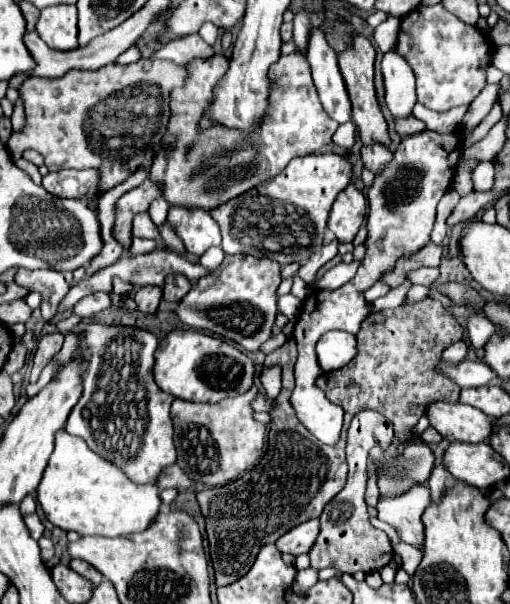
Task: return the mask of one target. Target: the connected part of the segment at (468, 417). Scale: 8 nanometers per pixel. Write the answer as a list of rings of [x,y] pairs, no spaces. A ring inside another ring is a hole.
[[[435,402],[427,406],[431,426],[449,442],[485,442],[493,434],[493,424],[485,412],[467,404]]]

